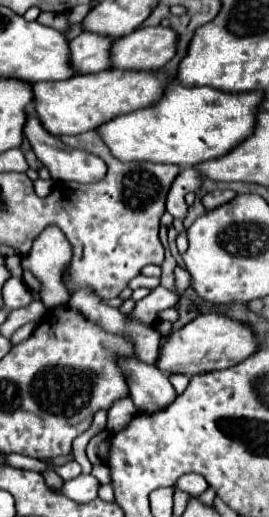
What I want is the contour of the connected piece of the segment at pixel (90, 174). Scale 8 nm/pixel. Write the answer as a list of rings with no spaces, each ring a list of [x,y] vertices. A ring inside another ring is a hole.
[[[27,112],[27,122],[25,122],[25,128],[23,128],[23,134],[25,134],[25,138],[29,140],[29,144],[31,144],[33,152],[35,152],[35,156],[43,162],[43,166],[49,168],[49,172],[51,172],[51,176],[53,176],[55,182],[61,182],[61,180],[75,180],[75,182],[87,184],[87,182],[97,182],[97,180],[103,178],[105,172],[107,172],[107,166],[105,166],[105,162],[103,162],[101,158],[97,158],[97,156],[93,156],[93,154],[87,154],[87,152],[83,152],[83,150],[69,148],[69,146],[65,146],[59,138],[51,136],[47,130],[43,130],[43,126],[41,126],[39,118],[35,116],[35,112]]]

